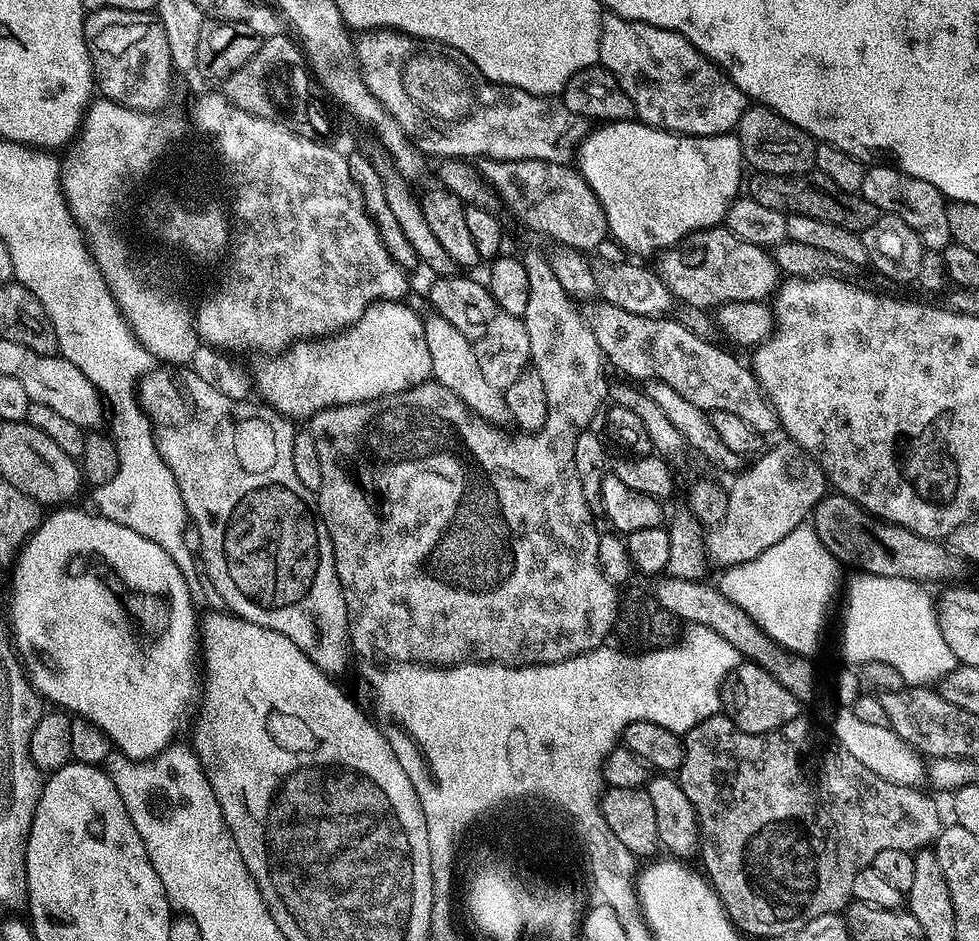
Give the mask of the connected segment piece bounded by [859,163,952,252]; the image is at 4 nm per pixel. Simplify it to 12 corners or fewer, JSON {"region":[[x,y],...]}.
{"region":[[891,163],[865,167],[860,195],[902,218],[925,249],[952,243],[949,201]]}

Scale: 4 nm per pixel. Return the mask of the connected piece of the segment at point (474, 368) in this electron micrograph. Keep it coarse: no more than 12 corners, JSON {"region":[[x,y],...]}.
{"region":[[424,320],[432,380],[486,423],[507,425],[504,393],[486,382],[473,341]]}

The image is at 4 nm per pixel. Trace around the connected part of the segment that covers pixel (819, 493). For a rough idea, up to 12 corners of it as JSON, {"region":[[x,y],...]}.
{"region":[[792,440],[727,489],[707,563],[733,568],[782,542],[829,491]]}

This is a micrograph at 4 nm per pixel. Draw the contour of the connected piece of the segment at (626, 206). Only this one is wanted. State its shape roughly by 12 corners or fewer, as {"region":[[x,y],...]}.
{"region":[[601,123],[575,167],[625,253],[725,223],[740,137]]}

